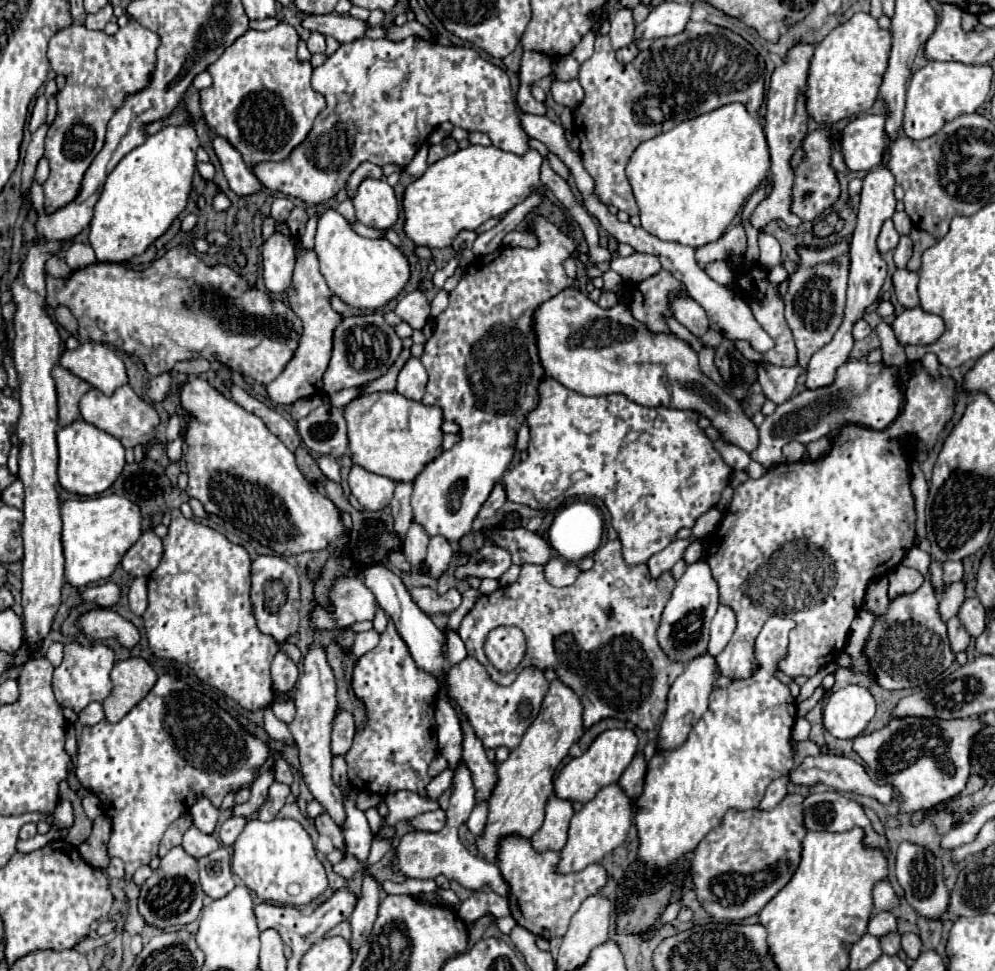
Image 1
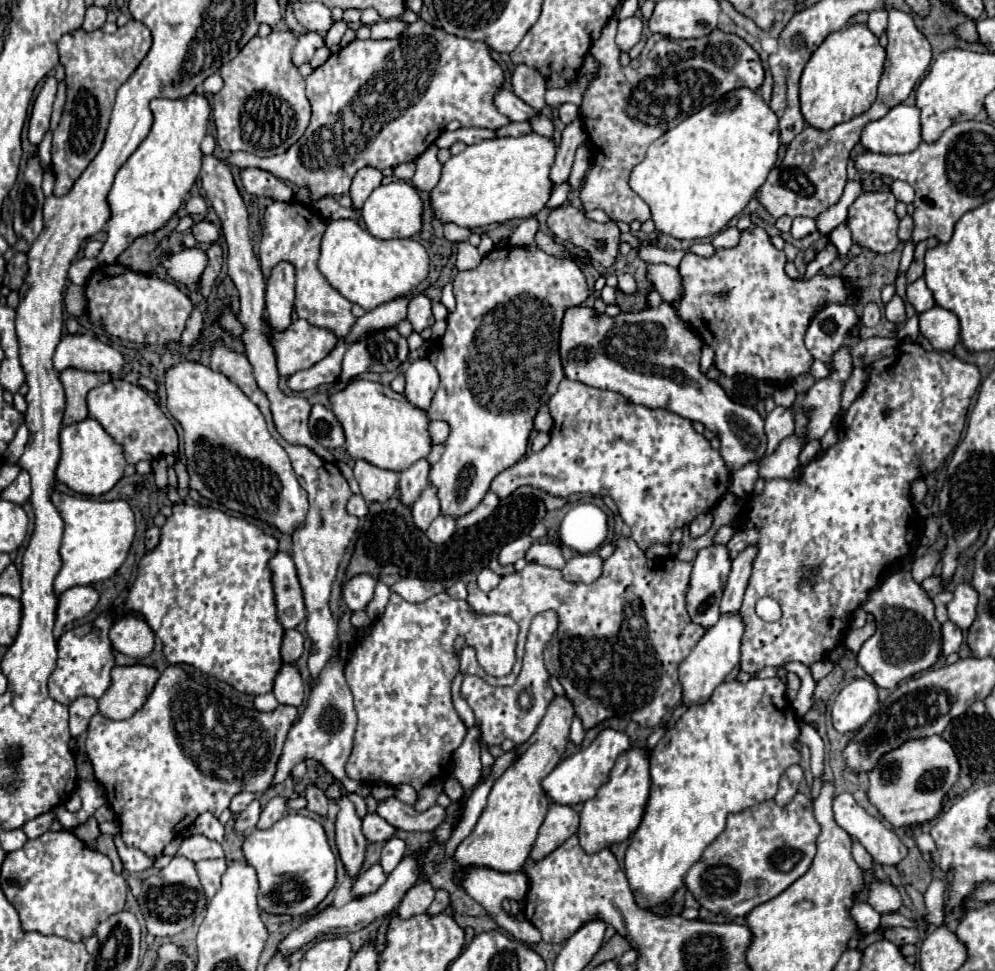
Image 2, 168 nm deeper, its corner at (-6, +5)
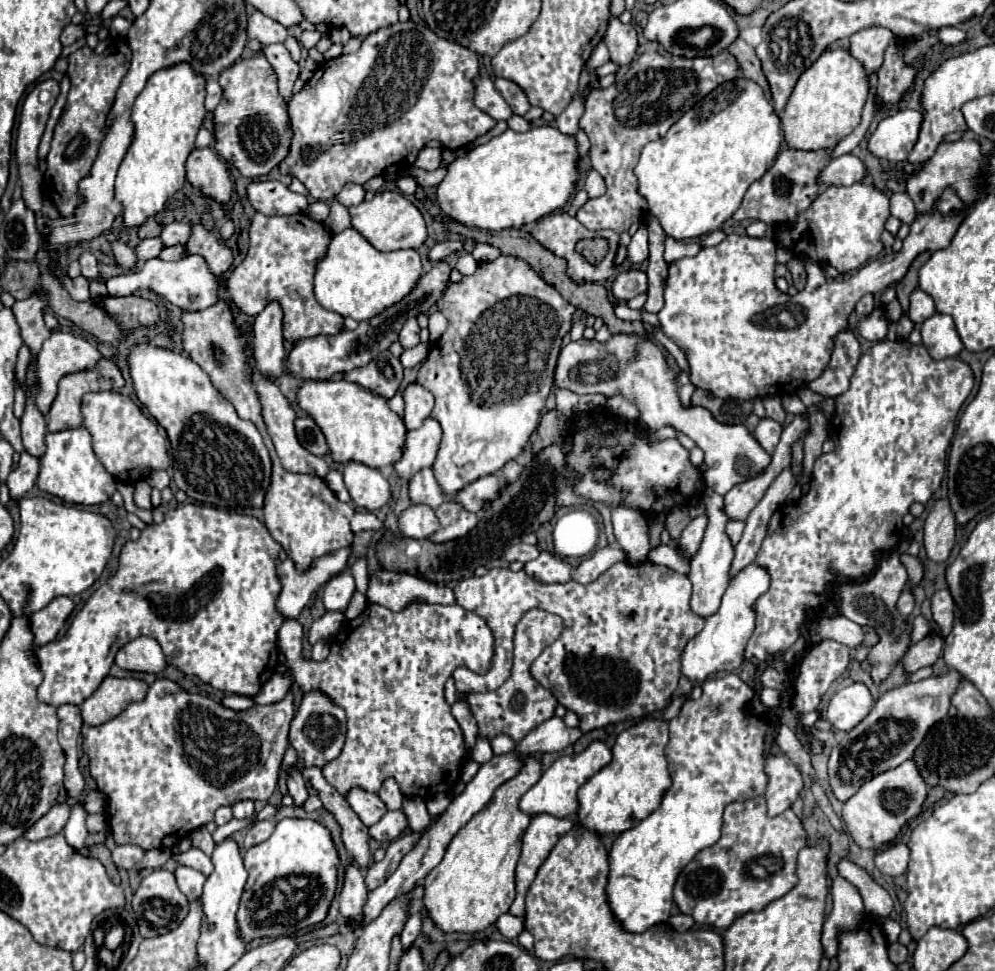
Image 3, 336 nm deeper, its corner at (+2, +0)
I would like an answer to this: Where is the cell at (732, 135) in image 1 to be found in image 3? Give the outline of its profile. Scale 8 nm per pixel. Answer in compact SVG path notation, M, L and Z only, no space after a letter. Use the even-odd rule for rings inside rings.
M745 77L725 81L671 125L665 137L643 147L635 167L639 193L649 203L649 213L659 219L663 231L675 239L695 239L719 229L741 205L749 185L775 163L781 145L781 121L763 89Z

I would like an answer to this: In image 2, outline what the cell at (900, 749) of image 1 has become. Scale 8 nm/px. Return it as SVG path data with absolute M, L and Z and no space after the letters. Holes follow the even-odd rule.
M941 736L911 738L883 754L869 772L869 800L893 826L923 824L939 816L945 794L959 780L959 758L953 744Z

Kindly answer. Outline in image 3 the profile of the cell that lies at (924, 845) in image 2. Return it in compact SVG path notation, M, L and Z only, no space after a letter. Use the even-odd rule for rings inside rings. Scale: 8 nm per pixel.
M903 843L891 845L889 849L877 853L875 857L875 867L889 877L899 877L907 873L907 863L909 863L909 849Z

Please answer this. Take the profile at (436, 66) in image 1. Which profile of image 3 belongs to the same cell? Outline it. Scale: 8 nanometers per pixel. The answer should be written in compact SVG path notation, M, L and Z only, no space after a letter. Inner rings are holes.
M407 21L379 29L363 39L357 53L321 63L305 83L303 91L293 95L293 101L289 103L293 145L279 169L281 173L295 175L307 187L311 197L327 201L335 197L349 179L351 183L363 185L371 177L409 169L427 141L437 139L449 151L461 149L495 125L495 119L473 103L471 77L477 73L477 53L437 37L423 25Z

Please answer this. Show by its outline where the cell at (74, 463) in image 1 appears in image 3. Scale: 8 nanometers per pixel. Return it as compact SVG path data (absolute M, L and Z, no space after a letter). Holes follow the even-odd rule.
M77 427L45 435L45 453L41 457L37 487L49 495L63 499L65 503L99 505L117 491L117 481L113 481L113 477L105 473L101 461L97 461L91 447L89 431L85 427Z

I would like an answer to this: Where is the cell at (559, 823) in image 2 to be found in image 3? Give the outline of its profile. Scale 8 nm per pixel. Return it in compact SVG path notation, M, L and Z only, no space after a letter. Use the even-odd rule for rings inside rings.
M535 815L531 819L531 825L527 827L523 835L523 845L521 845L521 857L517 863L517 873L515 873L515 885L517 885L517 895L515 901L509 909L511 915L523 917L525 911L525 893L529 885L535 879L537 869L541 863L547 859L555 843L573 827L569 819L557 819L551 815Z

